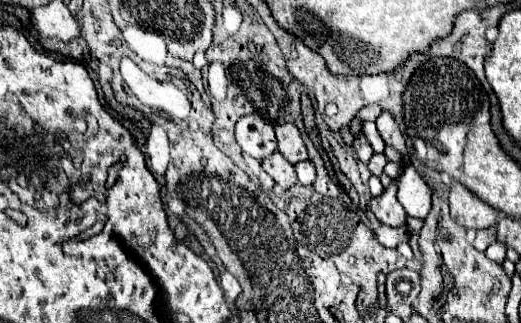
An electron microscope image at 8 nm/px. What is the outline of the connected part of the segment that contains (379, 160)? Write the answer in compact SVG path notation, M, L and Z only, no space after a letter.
M374 154L374 156L370 158L370 162L368 162L368 168L370 168L370 172L372 172L372 174L380 176L386 164L388 164L388 158L386 158L384 154Z

